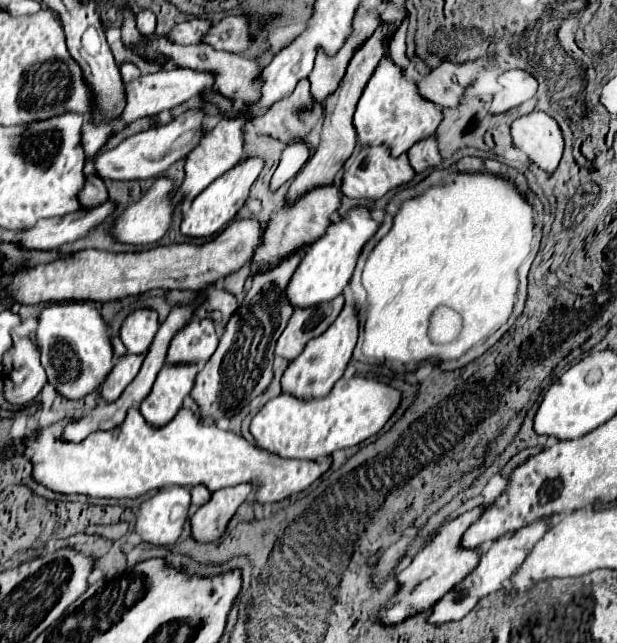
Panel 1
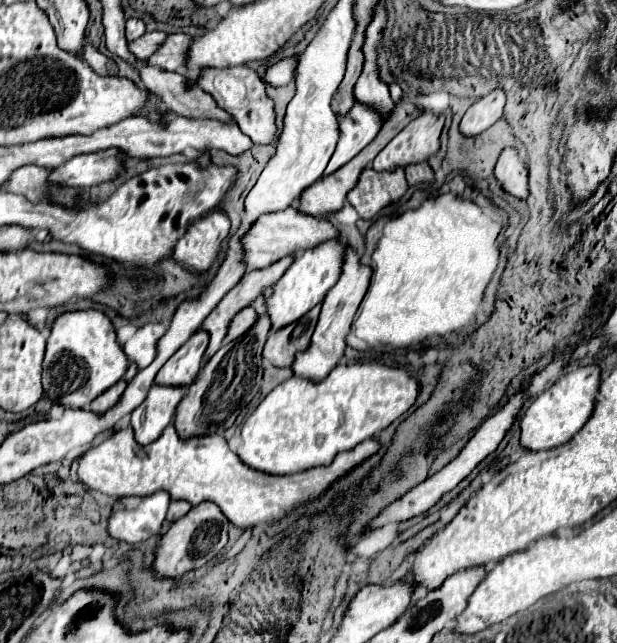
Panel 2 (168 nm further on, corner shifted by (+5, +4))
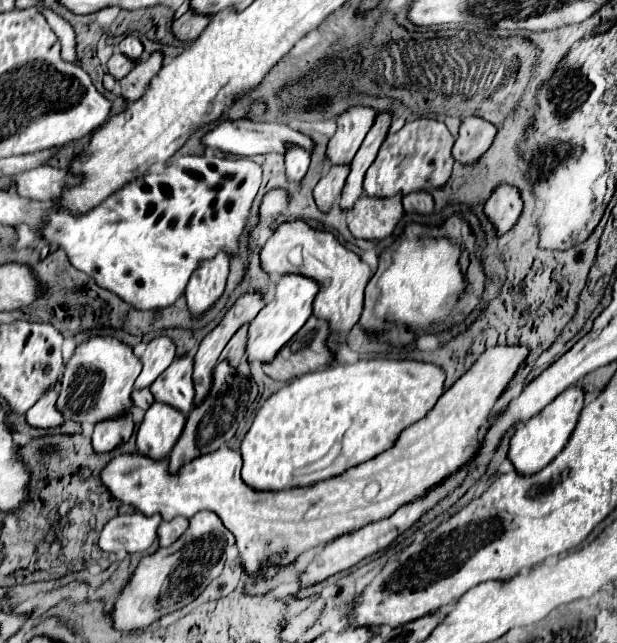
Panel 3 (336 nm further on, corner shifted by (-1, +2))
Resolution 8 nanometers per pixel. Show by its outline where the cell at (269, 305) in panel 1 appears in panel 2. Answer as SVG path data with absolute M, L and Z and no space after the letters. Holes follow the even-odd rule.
M262 316L248 334L240 336L238 340L224 344L212 358L206 362L196 378L196 382L188 388L186 396L178 404L174 428L182 440L194 438L194 436L208 436L208 434L220 434L236 422L236 416L240 414L240 408L246 406L256 392L260 390L262 380L262 348L270 334L270 320L268 316Z

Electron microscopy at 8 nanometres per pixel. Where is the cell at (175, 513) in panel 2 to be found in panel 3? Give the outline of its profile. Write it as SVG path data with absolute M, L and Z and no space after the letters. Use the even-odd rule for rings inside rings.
M172 518L168 522L162 522L158 528L158 536L160 536L160 546L170 546L174 540L178 540L178 536L182 536L182 532L188 528L188 520L186 518Z

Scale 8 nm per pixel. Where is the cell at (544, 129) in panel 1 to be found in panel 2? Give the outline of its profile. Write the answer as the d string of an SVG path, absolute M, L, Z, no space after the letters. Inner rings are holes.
M506 148L496 166L494 178L498 180L500 188L516 200L526 200L528 196L528 168L518 160L516 148Z

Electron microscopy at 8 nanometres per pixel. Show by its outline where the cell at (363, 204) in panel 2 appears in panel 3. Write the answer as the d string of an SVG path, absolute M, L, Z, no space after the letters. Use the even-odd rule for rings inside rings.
M362 194L348 216L348 228L356 238L384 238L390 236L402 218L402 194L390 198Z

